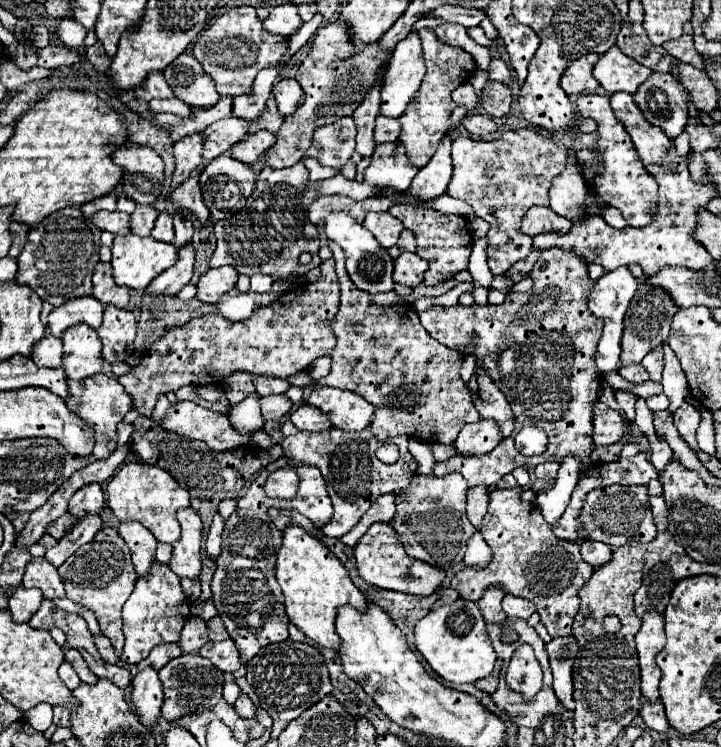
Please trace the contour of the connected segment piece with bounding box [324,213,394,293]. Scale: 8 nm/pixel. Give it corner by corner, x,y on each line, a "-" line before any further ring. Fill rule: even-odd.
330,213
324,219
324,233
330,241
338,243
346,255
346,271
354,285
366,293
380,293
380,291
392,291
392,257
386,249
380,247
380,243
374,239
374,235
360,223
356,223
346,213

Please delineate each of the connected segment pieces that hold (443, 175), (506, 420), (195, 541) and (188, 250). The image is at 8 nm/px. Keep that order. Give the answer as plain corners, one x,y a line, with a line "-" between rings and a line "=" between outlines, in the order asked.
446,133
434,157
428,161
428,165
424,165
418,171
416,179
408,189
410,193
406,191
406,195
422,195
422,199
434,199
446,191
452,177
452,157
450,157
452,141
454,141
452,133
=
476,367
470,383
468,383
472,401
484,419
494,419
502,431
504,437
508,437
514,429
514,415
512,409
502,395
502,391
496,387
496,383
488,377
484,367
=
190,507
178,511
178,521
182,525
182,537
174,545
170,569
178,577
196,579
202,571
202,521
=
186,245
178,249
178,261
166,269
150,287
146,287
146,293
164,293
164,295
176,295
184,285
192,279
192,265
194,265
194,247

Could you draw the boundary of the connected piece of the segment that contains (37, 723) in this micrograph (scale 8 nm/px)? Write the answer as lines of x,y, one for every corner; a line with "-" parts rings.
38,703
26,713
26,721
36,729
36,731
46,731
52,725
52,705
48,703

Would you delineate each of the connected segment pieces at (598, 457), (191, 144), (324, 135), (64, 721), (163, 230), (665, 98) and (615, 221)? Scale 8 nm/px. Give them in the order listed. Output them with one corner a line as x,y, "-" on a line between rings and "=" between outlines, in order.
624,439
622,443
616,443
616,445
608,445
608,447
596,447
594,451
592,451
592,461
594,463
606,463
606,461
616,461
618,459
618,453
620,453
620,449
622,449
622,445
626,443
628,439
=
202,133
190,135
174,143
174,159
176,159
176,171
172,175
170,191
174,191
174,187
184,183
190,177
190,173
202,163
=
340,117
336,123
322,125
314,131
314,139
306,157
316,157
320,165
340,169
340,165
344,165
352,155
354,135
356,125
352,117
=
54,707
54,723
58,727
70,727
70,709
68,707
=
160,213
158,215
156,225
152,229
152,237
156,241
166,241
166,243
174,241
174,227
172,227
172,215
170,213
=
652,73
634,93
644,117
672,139
688,123
688,91
670,73
=
604,207
602,217
604,217
604,221
606,221
608,225
612,225
612,227
616,227
616,229
624,229
624,227
626,227
626,221
624,221
622,213
620,213
618,209
614,209
614,207

